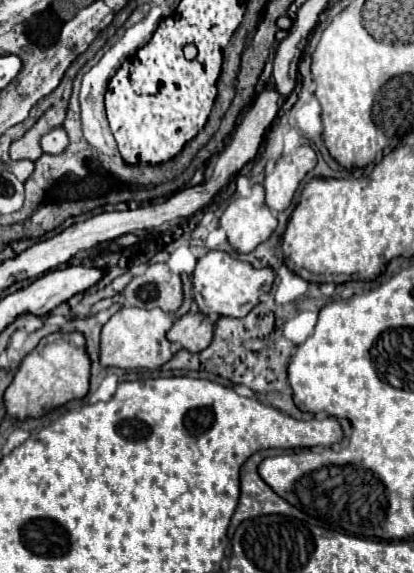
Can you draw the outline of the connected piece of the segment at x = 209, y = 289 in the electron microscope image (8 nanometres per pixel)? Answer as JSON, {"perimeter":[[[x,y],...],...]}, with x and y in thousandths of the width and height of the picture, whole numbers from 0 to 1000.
{"perimeter":[[[502,438],[493,449],[478,452],[473,469],[464,476],[464,508],[473,522],[488,525],[483,543],[522,546],[536,553],[589,553],[623,525],[623,518],[643,508],[652,508],[652,497],[662,490],[657,469],[614,469],[594,455],[560,452],[541,438]]]}

